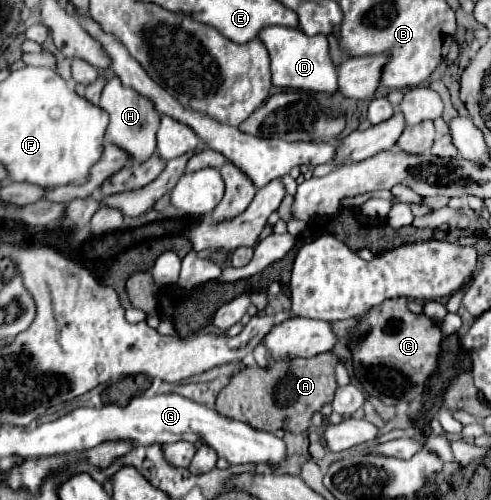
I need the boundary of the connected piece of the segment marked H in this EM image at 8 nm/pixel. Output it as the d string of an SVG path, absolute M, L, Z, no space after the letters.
M114 76L112 80L106 82L98 106L104 112L108 112L108 116L110 116L106 142L116 144L118 148L124 148L124 152L128 152L128 156L132 156L132 162L136 162L136 164L142 164L144 160L148 160L154 154L156 132L158 132L158 126L160 126L160 114L154 110L150 100L142 98L136 90L126 88L120 82L120 78Z

